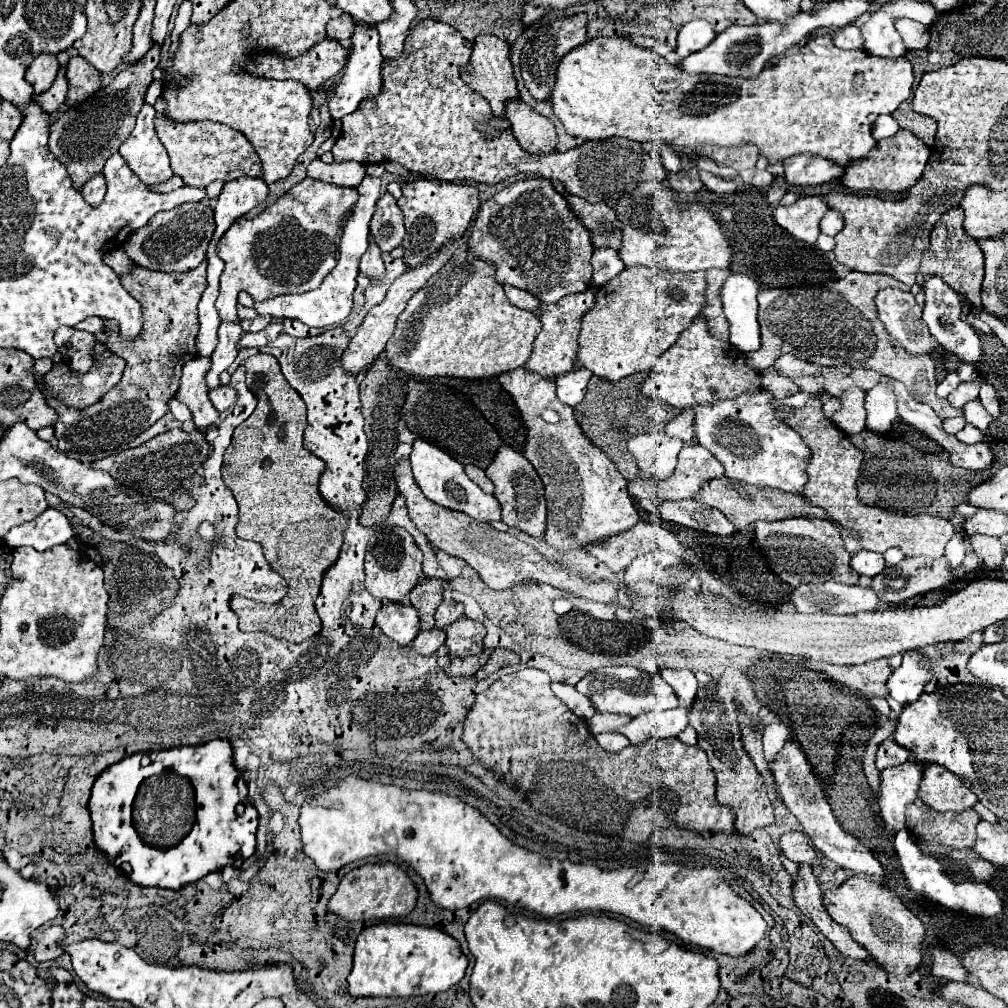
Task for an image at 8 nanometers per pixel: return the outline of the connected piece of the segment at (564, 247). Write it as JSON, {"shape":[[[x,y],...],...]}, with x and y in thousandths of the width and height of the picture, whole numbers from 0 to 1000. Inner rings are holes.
{"shape":[[[542,176],[514,180],[476,203],[464,245],[476,257],[492,263],[492,279],[510,283],[540,301],[583,287],[587,277],[585,229],[575,223],[563,199],[548,188]]]}

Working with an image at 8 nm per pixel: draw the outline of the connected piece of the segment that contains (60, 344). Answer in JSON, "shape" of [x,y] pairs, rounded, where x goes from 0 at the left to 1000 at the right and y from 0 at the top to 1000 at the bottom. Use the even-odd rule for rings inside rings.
{"shape":[[[60,324],[54,330],[54,340],[58,344],[58,348],[62,350],[63,358],[67,358],[67,362],[71,362],[71,366],[75,366],[75,370],[85,370],[91,360],[91,342],[95,340],[93,332],[87,328],[77,328],[73,324]]]}

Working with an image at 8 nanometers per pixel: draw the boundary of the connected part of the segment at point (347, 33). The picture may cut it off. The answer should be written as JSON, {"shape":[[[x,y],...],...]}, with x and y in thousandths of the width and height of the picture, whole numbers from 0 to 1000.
{"shape":[[[339,13],[337,17],[325,21],[325,25],[323,25],[325,37],[333,39],[333,41],[347,41],[349,31],[351,31],[351,19],[343,13]]]}

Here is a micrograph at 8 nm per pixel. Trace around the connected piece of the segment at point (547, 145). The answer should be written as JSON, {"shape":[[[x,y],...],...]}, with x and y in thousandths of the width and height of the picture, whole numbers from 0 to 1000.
{"shape":[[[506,98],[502,102],[502,118],[508,124],[510,136],[524,152],[548,152],[552,150],[554,134],[550,124],[524,106],[518,98]]]}

